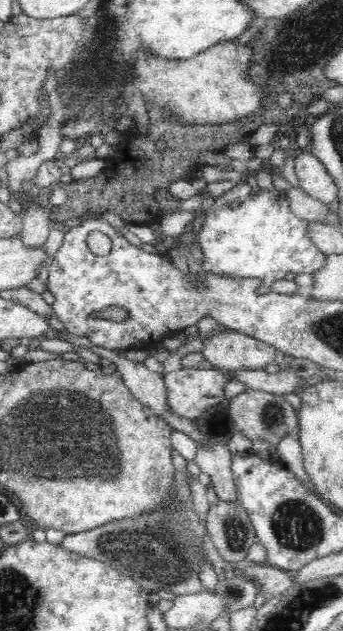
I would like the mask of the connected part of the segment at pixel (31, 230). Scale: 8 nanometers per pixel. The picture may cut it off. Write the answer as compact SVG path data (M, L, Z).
M33 202L24 208L23 229L18 236L24 246L28 248L44 246L52 224L49 214L50 210Z

